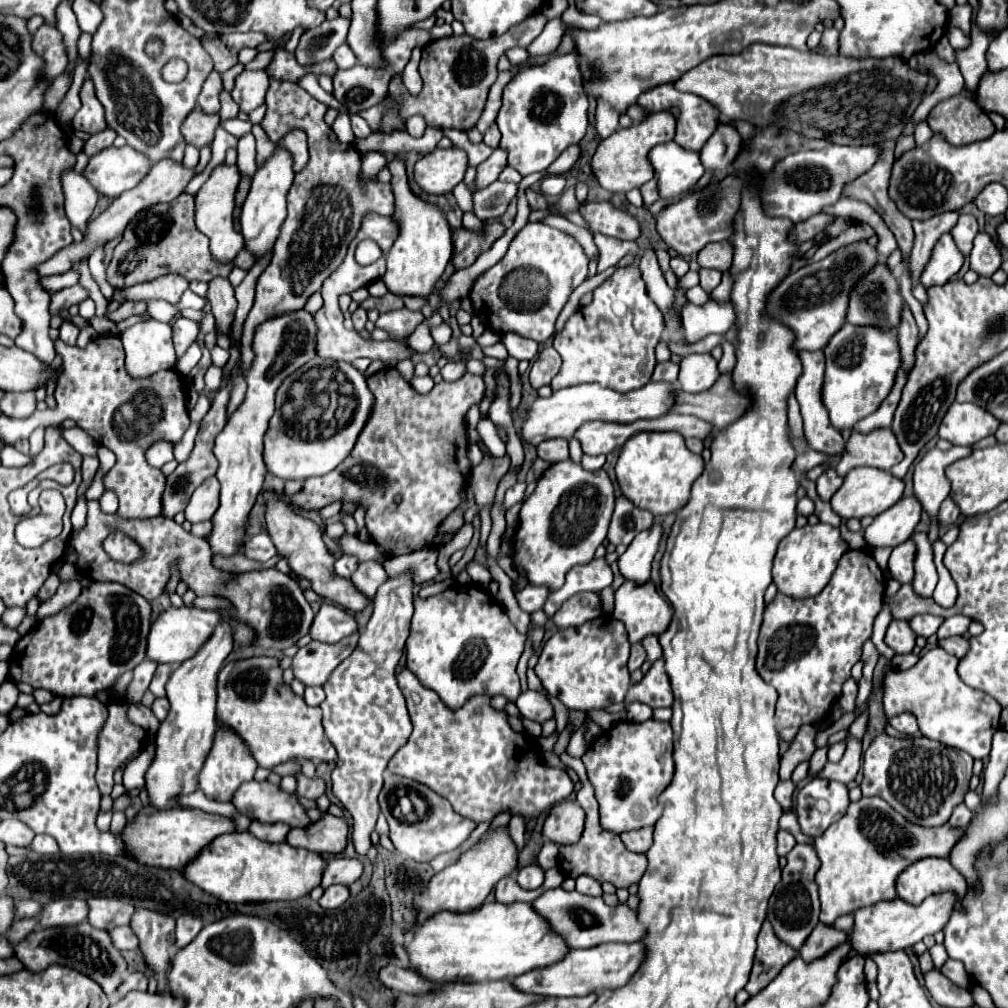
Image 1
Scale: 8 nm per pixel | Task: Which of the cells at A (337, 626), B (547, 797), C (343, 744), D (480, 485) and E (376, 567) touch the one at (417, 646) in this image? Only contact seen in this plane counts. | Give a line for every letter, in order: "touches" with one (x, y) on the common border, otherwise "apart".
A: apart
B: touches (437, 693)
C: touches (410, 622)
D: apart
E: apart

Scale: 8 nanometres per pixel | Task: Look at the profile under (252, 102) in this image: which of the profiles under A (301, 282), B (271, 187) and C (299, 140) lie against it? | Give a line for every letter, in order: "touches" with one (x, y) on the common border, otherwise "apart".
A: touches (266, 91)
B: apart
C: apart

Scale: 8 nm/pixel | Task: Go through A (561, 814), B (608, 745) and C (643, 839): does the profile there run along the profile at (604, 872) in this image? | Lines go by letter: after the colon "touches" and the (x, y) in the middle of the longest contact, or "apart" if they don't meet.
A: touches (583, 825)
B: touches (596, 800)
C: touches (629, 849)

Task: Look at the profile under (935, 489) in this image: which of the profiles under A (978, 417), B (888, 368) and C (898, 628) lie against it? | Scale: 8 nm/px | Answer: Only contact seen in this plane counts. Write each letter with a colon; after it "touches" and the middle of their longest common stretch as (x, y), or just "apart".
A: touches (963, 446)
B: apart
C: apart

